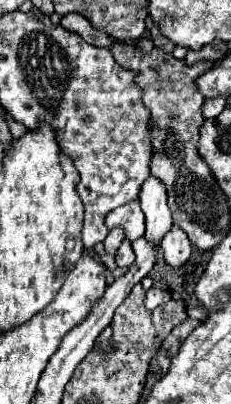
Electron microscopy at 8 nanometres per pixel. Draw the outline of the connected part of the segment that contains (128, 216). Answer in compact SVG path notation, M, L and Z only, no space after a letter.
M131 201L127 205L121 205L117 209L113 209L107 217L105 217L105 225L109 229L113 227L123 227L125 229L125 237L129 241L135 241L137 237L141 237L145 233L145 215L139 207L139 201Z

